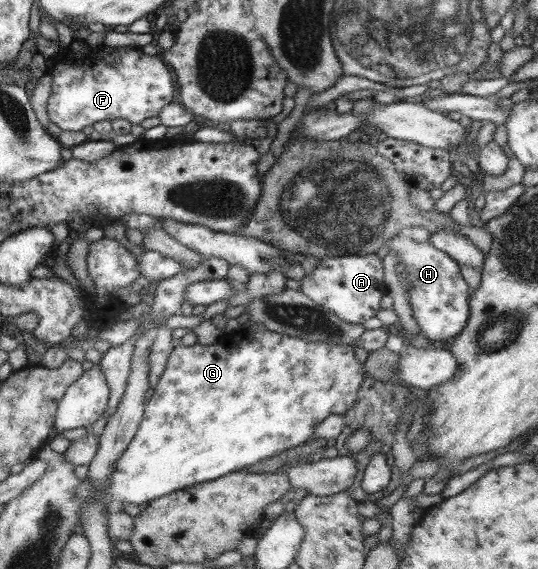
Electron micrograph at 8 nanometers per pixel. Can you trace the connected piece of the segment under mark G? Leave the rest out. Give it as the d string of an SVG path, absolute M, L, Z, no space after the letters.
M250 326L232 333L225 331L211 345L199 345L197 343L191 346L176 345L167 358L167 363L163 372L161 372L161 376L159 376L159 380L157 380L157 384L155 384L151 398L144 405L142 421L136 429L134 437L126 446L125 451L121 453L117 464L114 465L114 471L110 471L110 475L102 483L96 497L108 506L108 512L122 512L121 505L138 505L141 507L153 501L153 499L189 488L191 485L217 480L219 477L239 472L241 469L259 461L270 459L281 451L297 448L311 439L315 427L327 416L345 414L353 406L353 402L357 400L357 390L359 390L360 383L365 376L365 368L357 361L353 349L349 345L309 343L303 341L303 339L289 337L269 330L256 331Z

